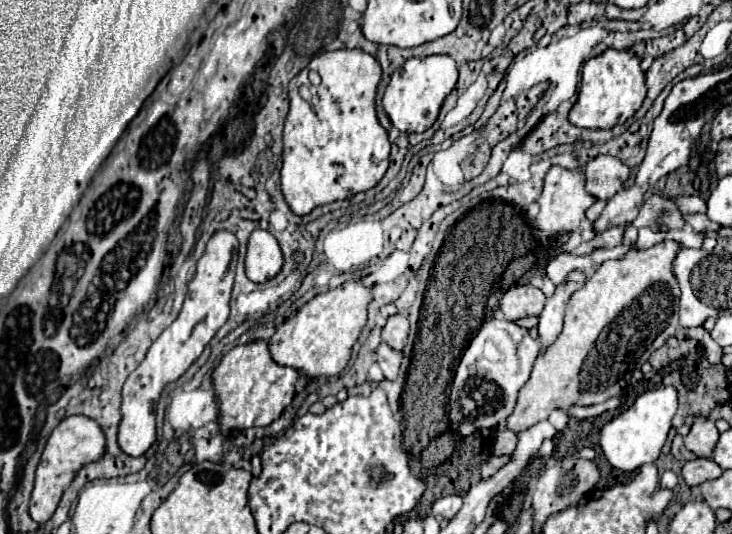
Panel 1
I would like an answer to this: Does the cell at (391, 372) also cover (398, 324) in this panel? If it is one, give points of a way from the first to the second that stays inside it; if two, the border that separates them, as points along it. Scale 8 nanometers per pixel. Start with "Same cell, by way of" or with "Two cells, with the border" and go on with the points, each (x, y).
Two cells, with the border (381, 341), (384, 341), (386, 344), (388, 344), (388, 346), (391, 346), (394, 350), (402, 351)

